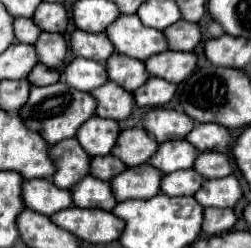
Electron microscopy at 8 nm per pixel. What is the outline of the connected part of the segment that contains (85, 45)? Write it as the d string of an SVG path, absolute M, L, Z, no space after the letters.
M75 30L71 34L69 48L75 56L91 58L91 60L97 60L101 64L115 52L109 38L103 32L101 34L87 34L87 32L81 32L81 30Z

